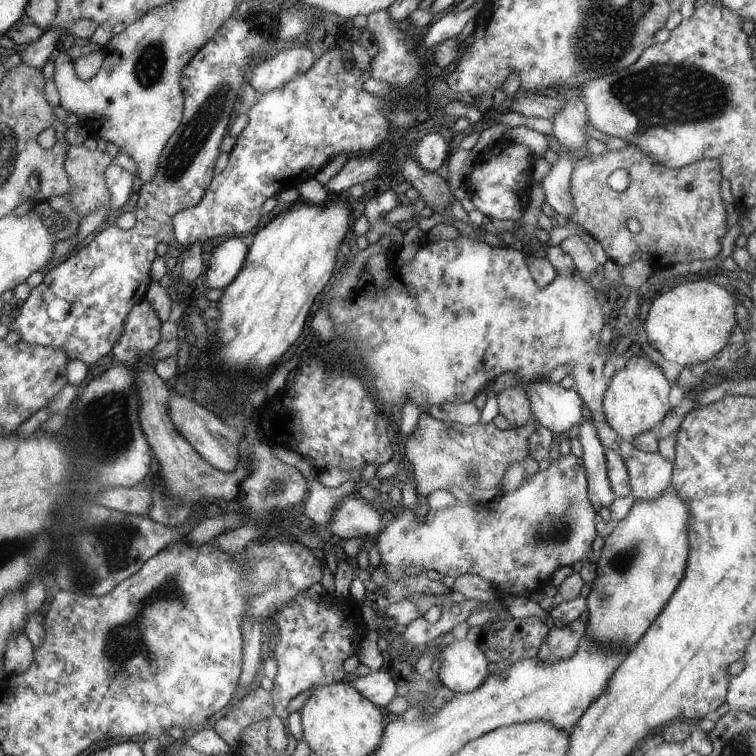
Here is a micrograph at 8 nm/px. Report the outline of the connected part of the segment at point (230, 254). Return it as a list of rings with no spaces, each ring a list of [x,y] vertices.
[[[237,236],[228,238],[222,244],[215,246],[206,268],[206,284],[210,288],[226,288],[232,284],[243,270],[250,247]]]

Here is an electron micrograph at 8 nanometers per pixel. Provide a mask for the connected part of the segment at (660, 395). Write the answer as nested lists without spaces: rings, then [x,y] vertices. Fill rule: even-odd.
[[[632,357],[624,368],[612,377],[604,395],[604,414],[612,430],[627,443],[632,443],[643,432],[654,430],[670,412],[668,404],[670,382],[649,358]]]

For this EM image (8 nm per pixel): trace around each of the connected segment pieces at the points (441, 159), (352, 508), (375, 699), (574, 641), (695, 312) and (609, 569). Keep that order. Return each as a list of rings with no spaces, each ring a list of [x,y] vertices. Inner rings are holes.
[[[429,132],[418,142],[414,158],[428,172],[443,172],[444,164],[451,153],[452,146],[440,133]]]
[[[357,495],[344,498],[334,511],[329,525],[338,538],[346,541],[350,538],[377,538],[387,527],[387,524],[382,524],[382,516]]]
[[[378,670],[378,672],[370,672],[366,676],[357,677],[350,684],[369,701],[372,701],[372,704],[386,708],[386,705],[397,696],[398,681],[393,680],[392,677],[392,673]]]
[[[551,624],[547,638],[540,645],[537,656],[540,661],[546,661],[548,665],[551,665],[571,657],[578,650],[579,643],[576,633],[572,633],[568,624],[565,624],[562,630]]]
[[[686,281],[658,295],[645,319],[647,340],[668,362],[699,365],[719,355],[731,342],[736,324],[736,299],[730,290],[710,281]]]
[[[667,489],[656,500],[634,501],[628,516],[620,522],[614,522],[612,532],[604,539],[596,564],[596,578],[586,599],[588,628],[585,634],[588,637],[594,637],[600,645],[627,645],[628,649],[643,638],[683,580],[691,550],[688,538],[690,530],[690,504],[678,490]]]

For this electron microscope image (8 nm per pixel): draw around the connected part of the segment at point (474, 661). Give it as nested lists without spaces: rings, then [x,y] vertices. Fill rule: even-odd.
[[[468,639],[445,645],[440,654],[439,684],[454,693],[471,693],[488,678],[488,661],[476,643]]]

